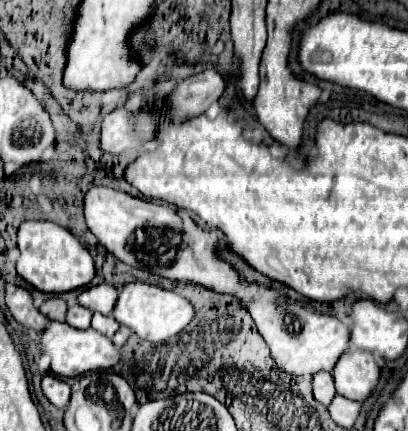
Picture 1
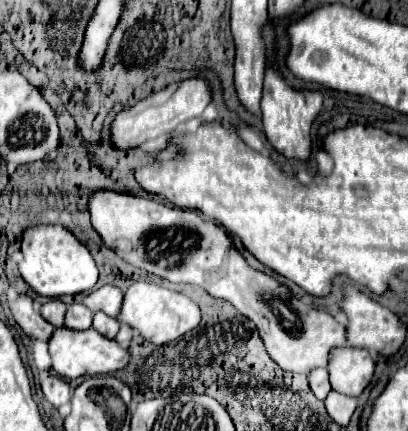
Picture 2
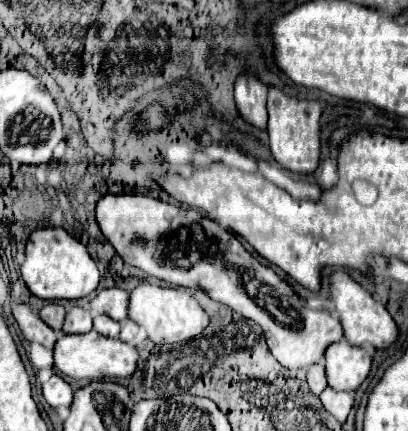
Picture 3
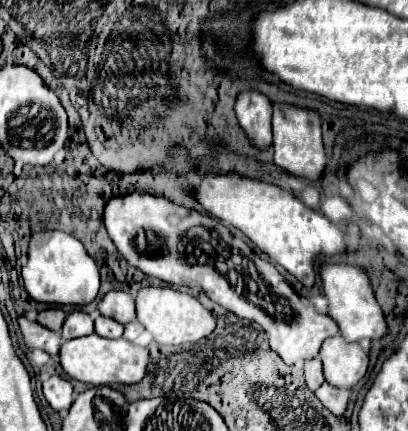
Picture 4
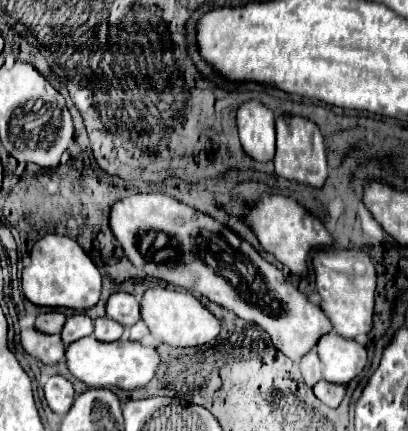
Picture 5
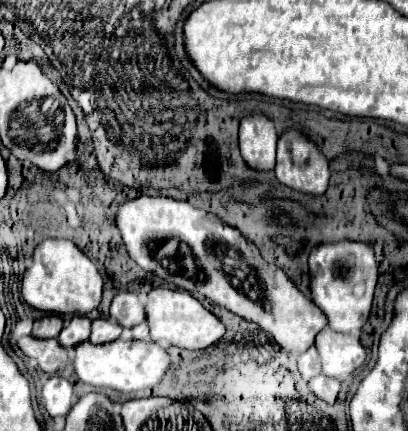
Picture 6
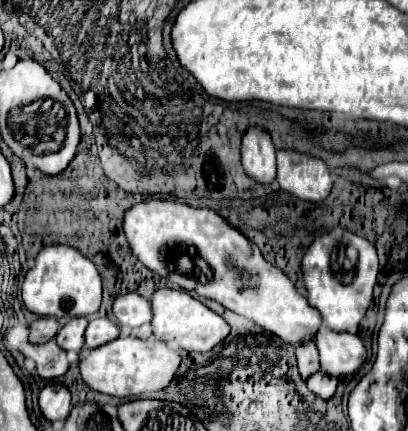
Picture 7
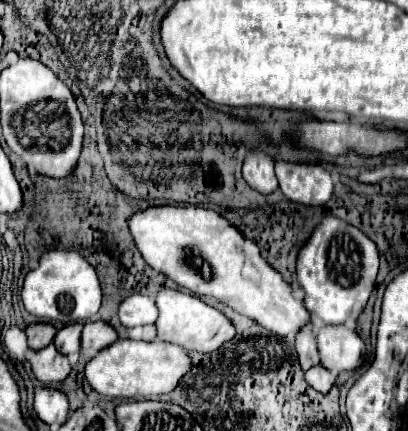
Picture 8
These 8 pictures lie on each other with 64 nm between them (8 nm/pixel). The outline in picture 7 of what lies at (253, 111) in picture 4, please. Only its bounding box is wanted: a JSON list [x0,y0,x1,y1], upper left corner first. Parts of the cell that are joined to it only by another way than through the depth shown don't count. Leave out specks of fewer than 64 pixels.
[242,126,276,182]

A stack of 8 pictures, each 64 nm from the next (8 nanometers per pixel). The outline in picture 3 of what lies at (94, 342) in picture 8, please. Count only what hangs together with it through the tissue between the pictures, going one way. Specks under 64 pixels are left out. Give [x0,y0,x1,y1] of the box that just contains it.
[94,316,120,338]

